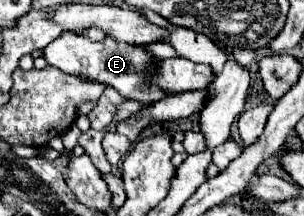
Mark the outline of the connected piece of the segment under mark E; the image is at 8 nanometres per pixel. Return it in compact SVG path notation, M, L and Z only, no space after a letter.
M67 31L57 41L51 41L45 47L43 57L47 59L49 65L61 69L67 75L75 75L75 77L81 77L87 81L99 81L103 85L115 87L125 99L137 99L137 101L149 105L167 95L163 89L157 89L155 85L149 85L149 81L145 81L145 65L149 65L149 61L153 61L153 55L141 45L133 47L129 43L113 41L111 37L105 37L103 41L91 41L85 35Z

